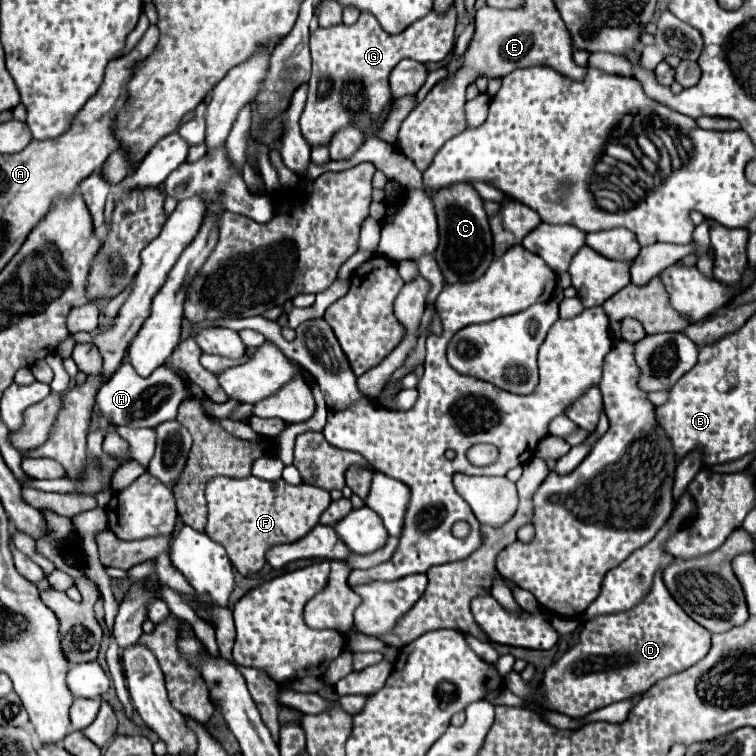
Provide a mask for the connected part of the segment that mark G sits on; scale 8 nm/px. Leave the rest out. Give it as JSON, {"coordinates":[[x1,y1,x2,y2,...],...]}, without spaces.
{"coordinates":[[452,8,444,16,432,10,428,16,416,20,396,36,384,32,370,12,360,14,360,18,352,26,338,24,332,28,318,28,310,36,312,78,308,100,300,116,300,130,306,142,312,148,328,146,330,138,346,126,354,124,362,130,366,126,372,126,372,122,374,126,378,126,384,110,394,100,388,82,392,68,402,58,412,58,424,64,442,62,454,46,454,26,456,10]]}

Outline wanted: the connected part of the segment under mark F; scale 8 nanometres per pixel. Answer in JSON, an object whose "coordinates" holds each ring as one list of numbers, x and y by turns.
{"coordinates":[[256,476,242,480,214,478,206,486,208,524,206,534,224,546,230,562,242,576,256,574,266,564,266,552,278,544,290,544,304,538,330,506,330,494,312,484,292,486,282,478,266,482]]}

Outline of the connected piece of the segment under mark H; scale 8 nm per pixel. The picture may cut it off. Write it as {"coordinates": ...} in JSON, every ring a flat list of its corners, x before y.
{"coordinates":[[126,360,114,376,98,390,98,406,100,418,112,420,118,426,132,426,132,428,154,428,162,422,174,420,180,402,188,396,186,382,180,380,176,372,172,372,166,364,158,366,148,378,136,374,132,364]]}

